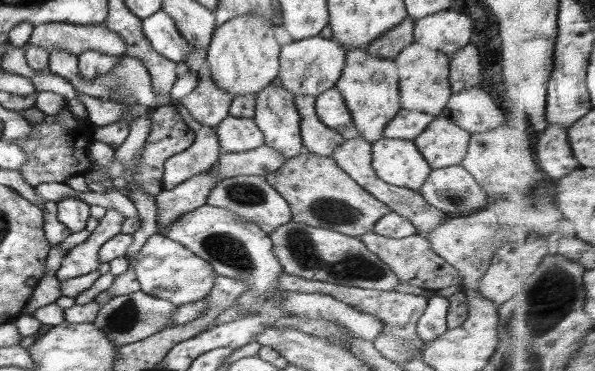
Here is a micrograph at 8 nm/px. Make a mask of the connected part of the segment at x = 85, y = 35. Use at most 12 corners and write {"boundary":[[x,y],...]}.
{"boundary":[[34,25],[29,45],[123,56],[106,25]]}

